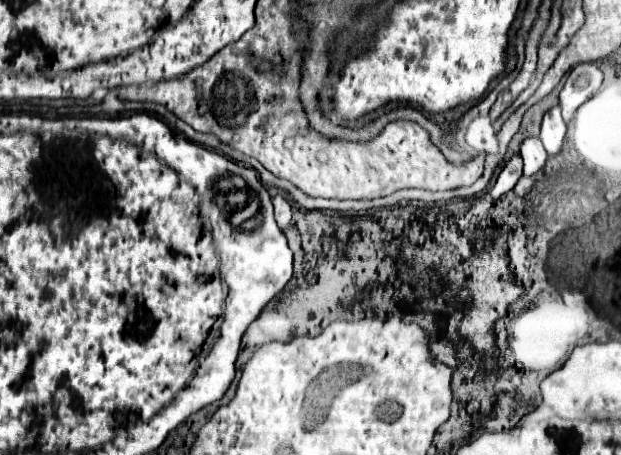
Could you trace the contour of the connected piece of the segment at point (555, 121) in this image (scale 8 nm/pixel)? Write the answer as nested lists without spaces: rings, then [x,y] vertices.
[[[552,107],[544,119],[542,119],[542,131],[540,131],[540,139],[544,143],[544,149],[548,151],[548,155],[556,155],[562,147],[566,135],[566,123],[562,121],[560,115],[560,107]]]

